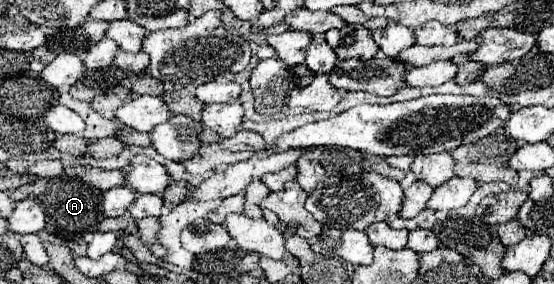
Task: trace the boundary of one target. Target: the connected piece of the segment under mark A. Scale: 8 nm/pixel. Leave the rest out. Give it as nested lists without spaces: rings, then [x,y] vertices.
[[[61,174],[57,178],[39,178],[31,186],[23,186],[21,192],[37,200],[47,210],[47,226],[39,232],[39,238],[49,244],[65,244],[69,246],[75,256],[85,256],[87,242],[85,234],[97,228],[97,224],[105,218],[101,210],[101,190],[87,186],[81,178],[71,178],[67,174]]]

